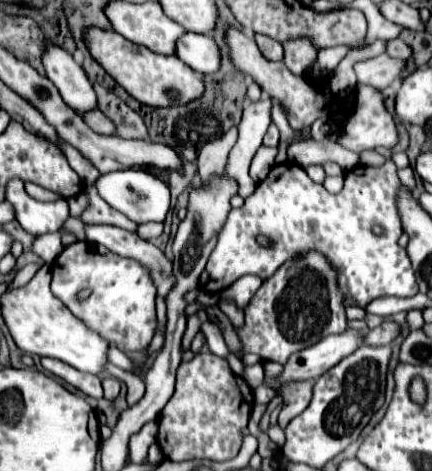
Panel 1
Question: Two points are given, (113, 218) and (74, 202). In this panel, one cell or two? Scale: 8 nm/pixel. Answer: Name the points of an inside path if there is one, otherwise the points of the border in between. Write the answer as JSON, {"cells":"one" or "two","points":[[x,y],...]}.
{"cells":"two","points":[[81,218],[83,211],[86,209],[86,206],[88,205],[88,200],[86,198],[85,191]]}

